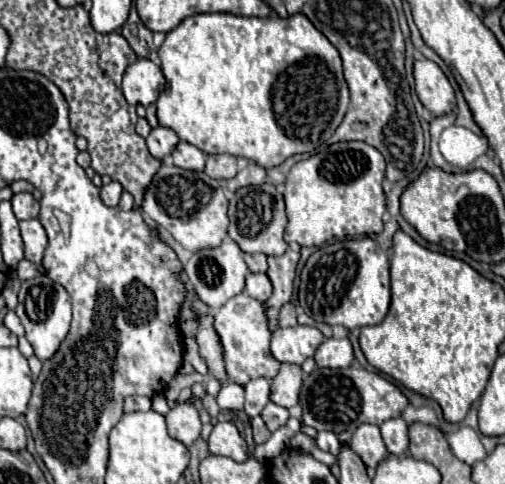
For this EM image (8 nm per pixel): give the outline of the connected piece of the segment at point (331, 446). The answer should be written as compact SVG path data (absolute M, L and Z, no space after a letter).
M323 430L323 432L317 432L317 446L321 448L321 450L325 450L325 452L331 452L331 454L337 454L339 452L339 440L337 440L337 436L333 434L333 432L327 432L327 430Z

